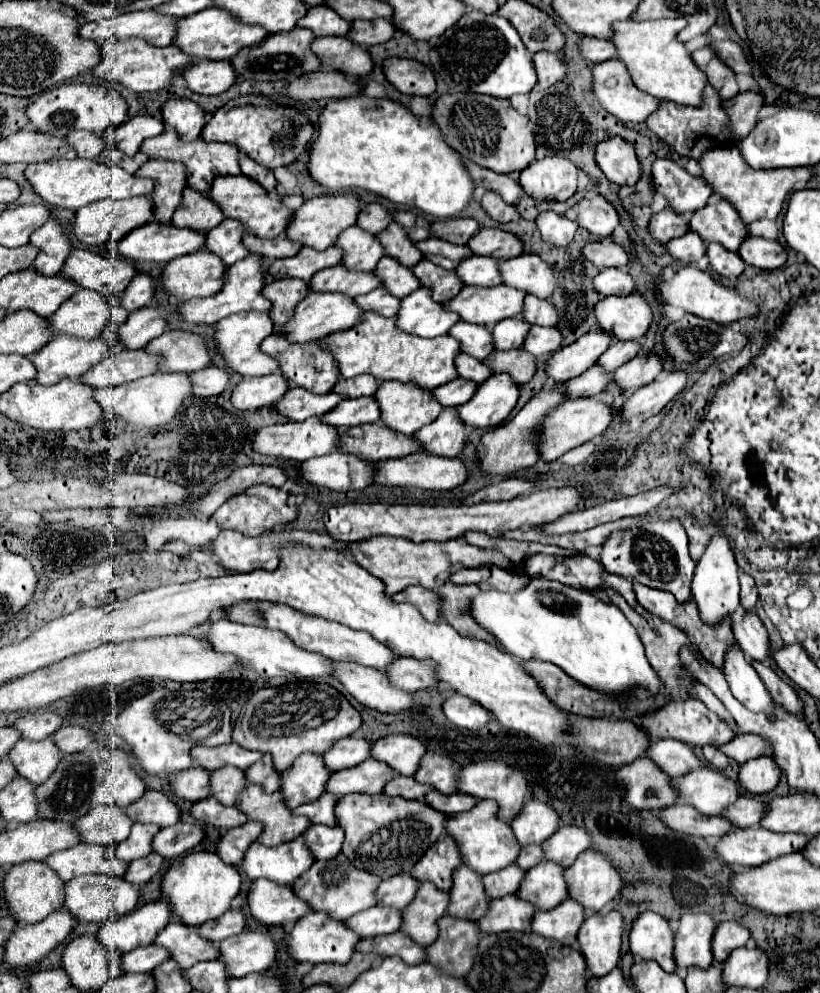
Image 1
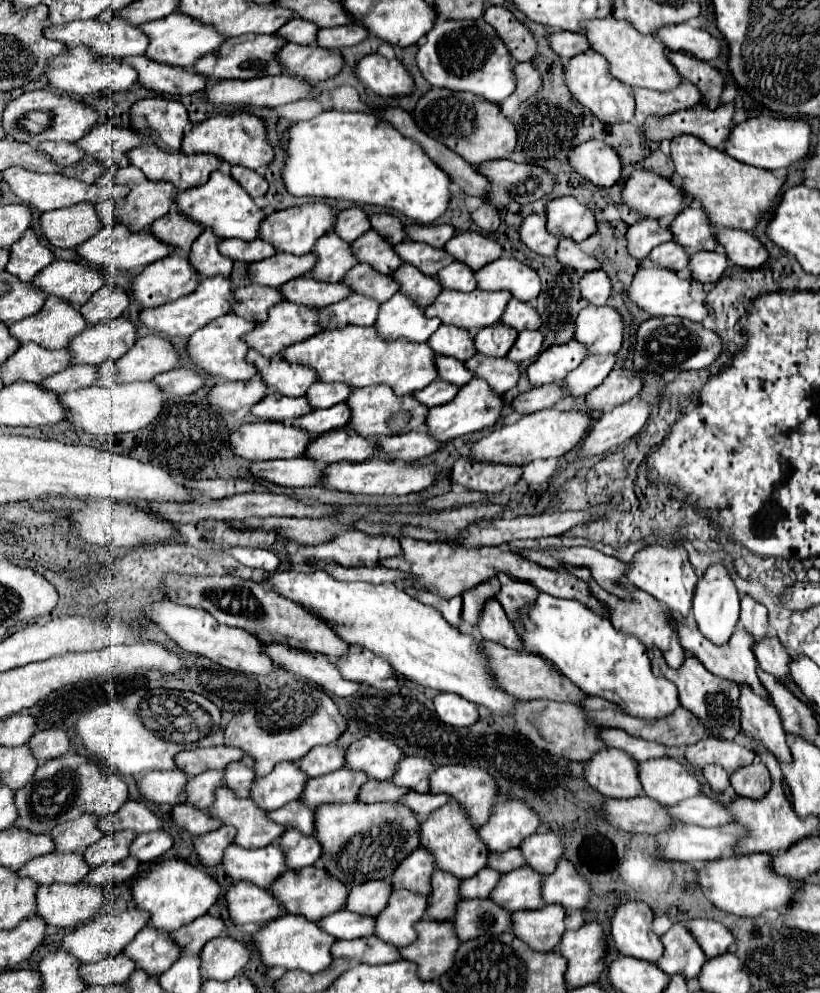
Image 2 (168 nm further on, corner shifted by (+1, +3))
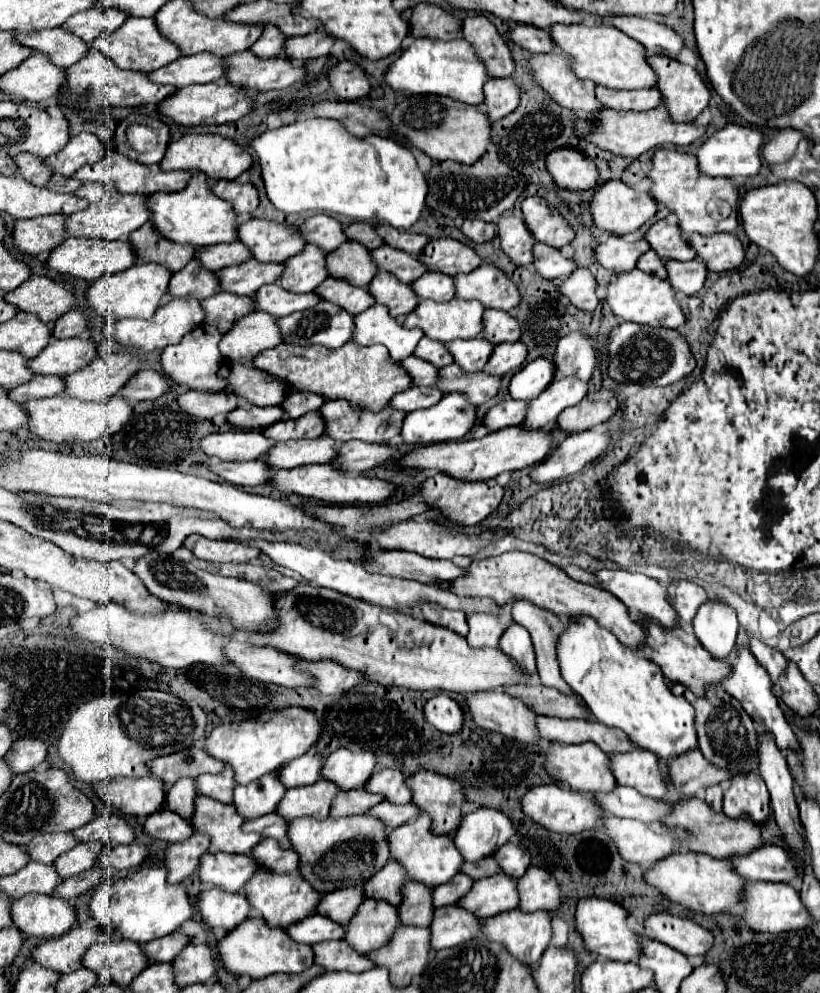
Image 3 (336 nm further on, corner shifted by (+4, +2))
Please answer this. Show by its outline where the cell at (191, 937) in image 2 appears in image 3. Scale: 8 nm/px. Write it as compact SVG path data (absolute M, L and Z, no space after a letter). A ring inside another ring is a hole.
M174 931L170 935L146 943L144 951L148 959L152 959L152 963L164 963L164 961L174 961L188 943L190 943L188 935L184 935L182 931Z

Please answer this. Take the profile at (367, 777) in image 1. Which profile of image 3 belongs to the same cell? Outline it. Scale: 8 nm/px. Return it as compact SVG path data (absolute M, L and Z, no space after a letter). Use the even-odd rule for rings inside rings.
M320 779L306 787L288 789L276 811L280 811L280 815L284 815L284 819L288 821L302 815L324 819L330 815L332 801L338 793L340 793L340 787L336 783L328 779Z

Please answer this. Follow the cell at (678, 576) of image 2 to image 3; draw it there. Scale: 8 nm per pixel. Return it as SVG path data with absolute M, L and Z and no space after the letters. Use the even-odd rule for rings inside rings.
M672 581L668 587L668 601L670 605L676 609L682 625L690 631L692 619L700 607L700 603L704 603L708 599L708 593L704 591L704 587L692 583L692 581Z

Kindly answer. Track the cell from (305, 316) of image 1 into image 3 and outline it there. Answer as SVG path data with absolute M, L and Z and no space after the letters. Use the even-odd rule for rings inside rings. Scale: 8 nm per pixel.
M252 311L232 327L220 341L220 351L226 359L250 365L256 355L272 349L284 341L278 327L278 319L264 313Z

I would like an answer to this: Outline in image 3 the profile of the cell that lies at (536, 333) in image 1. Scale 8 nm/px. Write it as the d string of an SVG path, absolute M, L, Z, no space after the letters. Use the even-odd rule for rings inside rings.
M506 341L506 343L498 343L494 347L494 353L490 357L490 363L484 367L488 373L494 375L504 375L512 369L518 369L524 365L528 355L528 349L524 347L524 343L520 341Z

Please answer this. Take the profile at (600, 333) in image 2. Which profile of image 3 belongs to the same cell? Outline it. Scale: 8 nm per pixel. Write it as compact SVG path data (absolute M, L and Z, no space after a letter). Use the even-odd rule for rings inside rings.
M570 331L556 347L554 363L558 377L576 375L578 379L590 379L596 369L596 349L592 347L590 335L582 331Z

